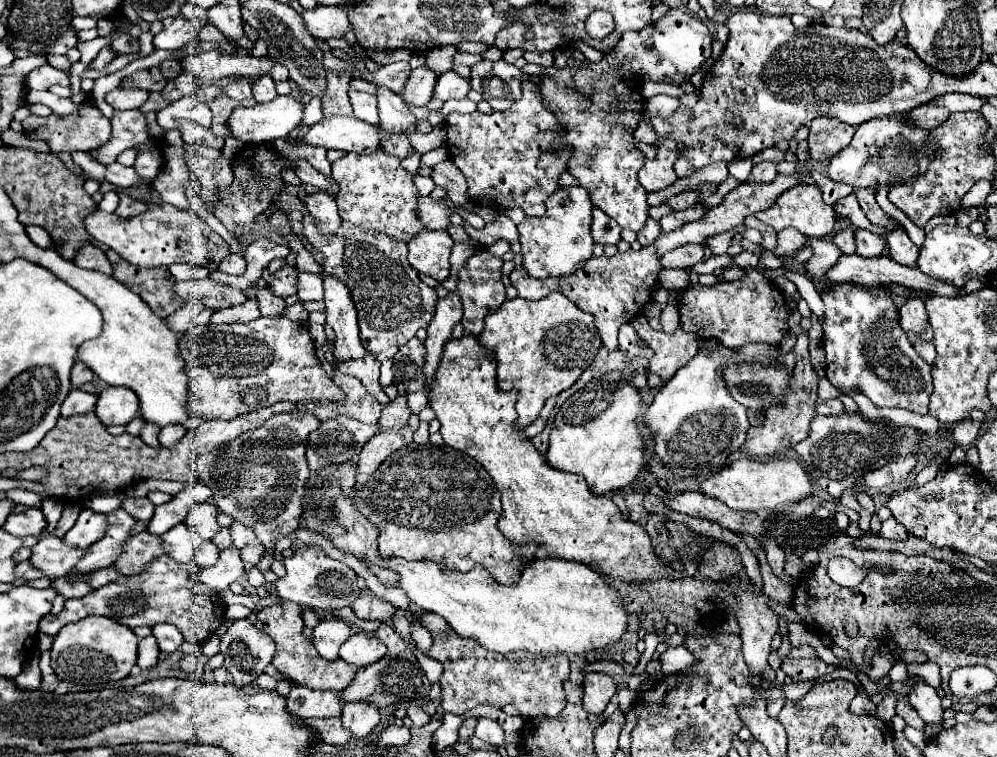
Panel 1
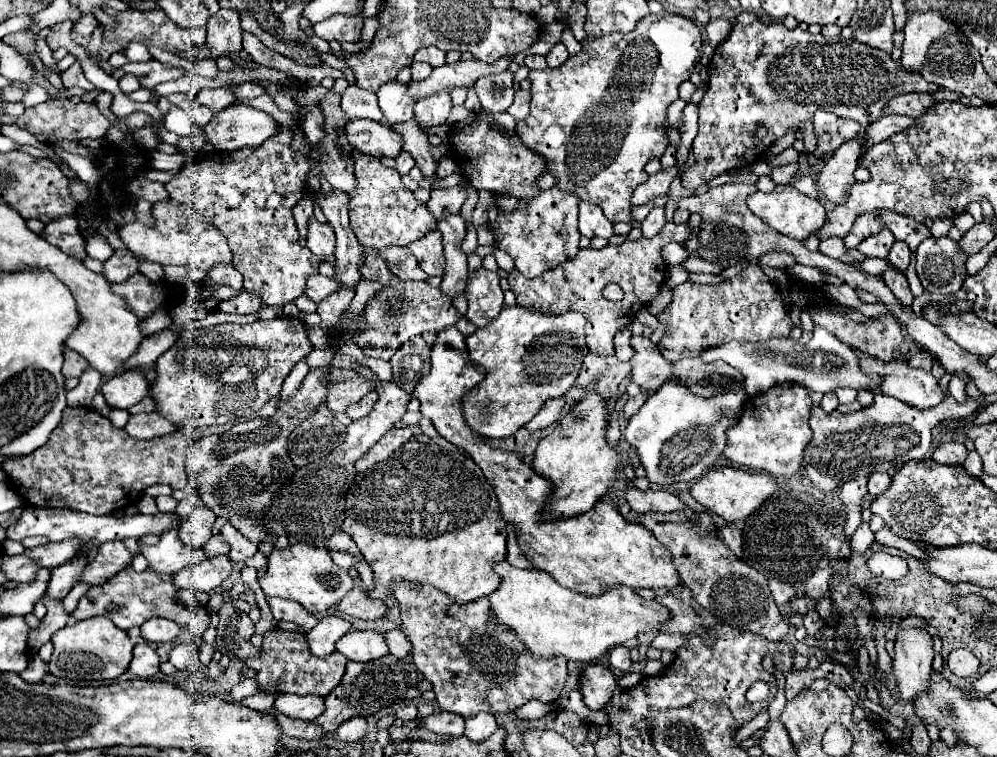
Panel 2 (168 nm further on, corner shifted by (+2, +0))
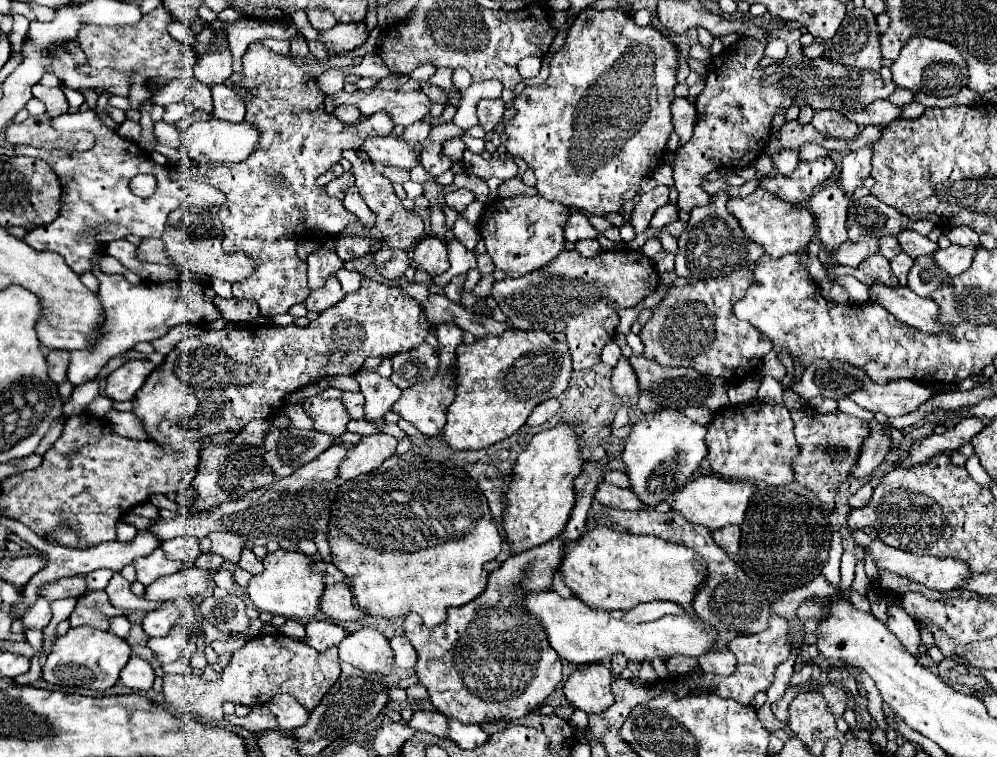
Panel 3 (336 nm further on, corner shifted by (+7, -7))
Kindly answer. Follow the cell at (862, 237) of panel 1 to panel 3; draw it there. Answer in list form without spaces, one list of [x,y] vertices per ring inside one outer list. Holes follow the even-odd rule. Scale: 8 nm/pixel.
[[[883,236],[881,238],[881,250],[879,250],[887,260],[891,260],[891,258],[895,258],[899,252],[901,252],[901,246],[899,246],[899,242],[897,242],[897,238],[895,236]]]

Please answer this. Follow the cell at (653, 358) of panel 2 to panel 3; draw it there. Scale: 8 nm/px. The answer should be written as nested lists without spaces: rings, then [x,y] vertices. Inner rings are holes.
[[[621,358],[619,364],[613,368],[611,376],[611,392],[619,398],[635,398],[639,394],[639,384],[635,370],[627,364],[627,358]]]

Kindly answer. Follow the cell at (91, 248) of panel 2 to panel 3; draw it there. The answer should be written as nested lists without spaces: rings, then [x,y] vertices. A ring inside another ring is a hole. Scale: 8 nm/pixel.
[[[101,257],[93,260],[93,274],[99,280],[99,300],[103,304],[103,322],[99,324],[97,340],[91,348],[73,350],[67,378],[75,386],[85,384],[97,376],[97,372],[109,362],[109,358],[131,350],[137,342],[151,342],[169,332],[169,328],[179,324],[201,324],[221,318],[219,308],[213,304],[215,292],[211,286],[199,284],[195,280],[175,280],[175,282],[141,282],[129,284],[121,274],[105,274],[100,269]]]

